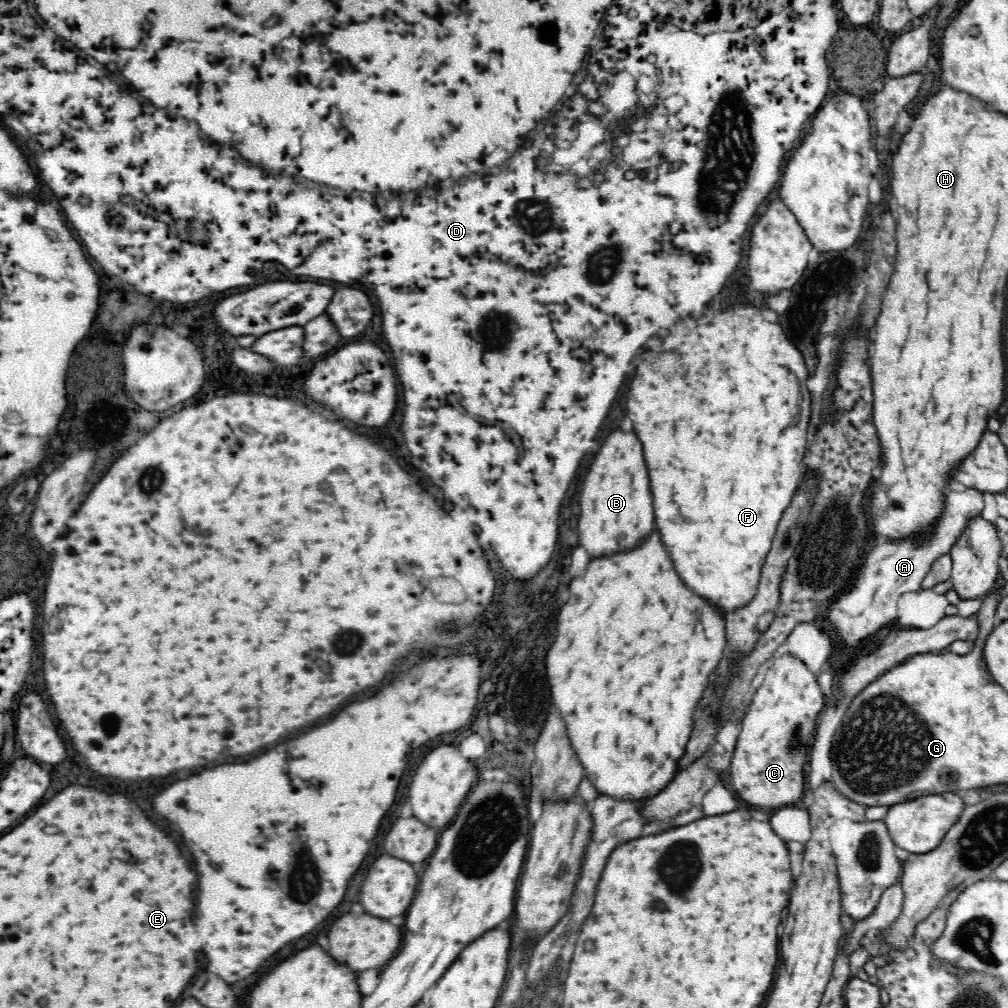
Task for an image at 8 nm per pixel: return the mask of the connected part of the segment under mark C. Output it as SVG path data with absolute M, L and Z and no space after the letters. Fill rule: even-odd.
M784 654L773 660L768 668L764 682L755 691L751 703L747 708L748 716L741 722L741 731L736 743L734 758L728 768L734 790L754 807L780 809L786 805L794 805L802 798L805 790L805 776L807 758L810 754L808 742L812 740L815 732L815 723L824 708L825 695L818 683L818 677L812 675L804 662L796 656Z

